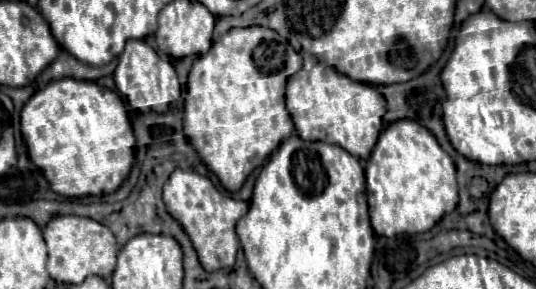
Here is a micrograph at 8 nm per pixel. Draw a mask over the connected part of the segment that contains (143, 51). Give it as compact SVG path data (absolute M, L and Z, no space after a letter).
M128 41L122 55L118 57L118 67L114 71L114 83L120 95L124 95L132 109L136 111L168 111L170 103L180 97L180 83L170 61L162 61L158 53L144 41Z

